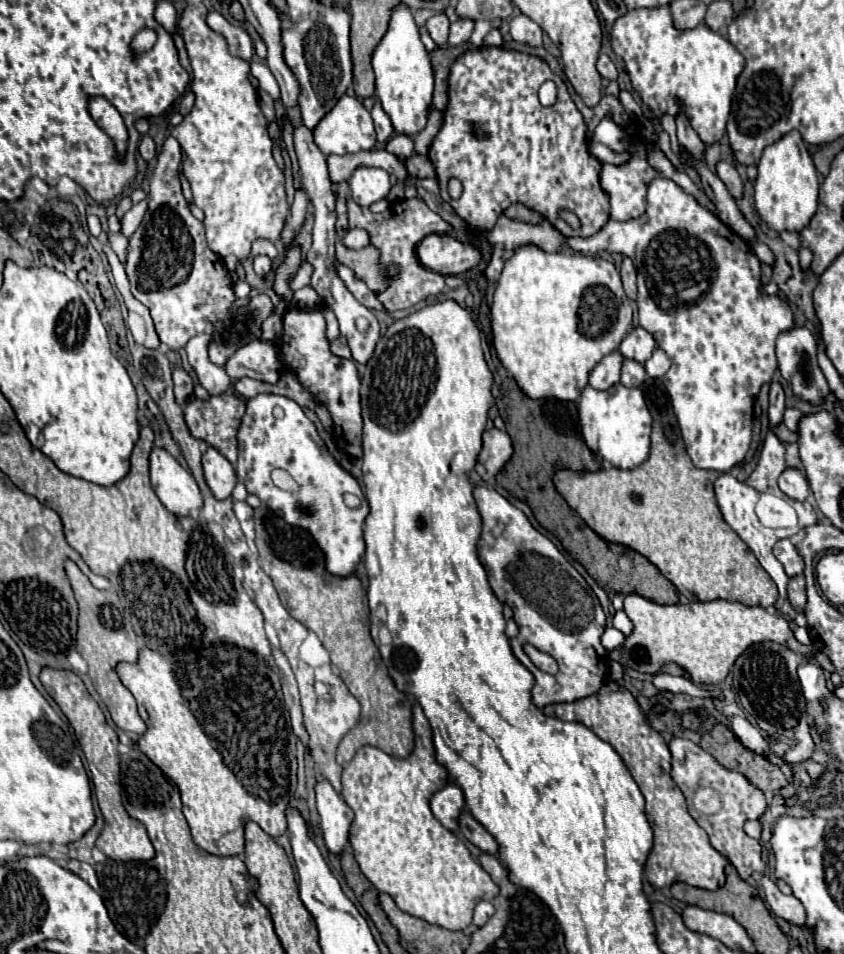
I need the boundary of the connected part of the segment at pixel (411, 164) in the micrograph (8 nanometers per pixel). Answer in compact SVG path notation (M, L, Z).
M411 156L405 160L407 170L411 172L411 176L419 176L419 178L435 178L435 168L431 164L431 160L427 156Z

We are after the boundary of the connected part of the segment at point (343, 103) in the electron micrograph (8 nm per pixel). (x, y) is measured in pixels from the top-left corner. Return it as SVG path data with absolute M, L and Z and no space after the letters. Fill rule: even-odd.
M343 96L335 108L323 116L323 120L317 124L317 128L313 130L313 138L315 144L319 146L319 150L323 154L355 154L355 152L363 152L363 150L371 150L375 146L375 128L373 128L373 118L371 112L361 104L359 98L355 96Z

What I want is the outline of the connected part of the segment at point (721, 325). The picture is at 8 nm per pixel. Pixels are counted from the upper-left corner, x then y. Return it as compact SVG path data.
M653 178L647 184L647 210L641 218L637 220L629 220L629 222L615 222L609 220L595 236L589 238L569 238L567 246L575 252L583 252L583 254L597 254L597 252L619 252L625 254L633 260L635 268L637 268L637 284L639 284L639 294L637 294L637 306L639 306L639 326L645 328L657 342L659 348L665 350L665 354L671 358L671 368L665 374L665 388L669 392L671 398L671 406L673 412L677 416L679 428L681 428L681 436L685 440L685 448L687 454L691 456L693 464L697 468L705 468L705 470L717 470L717 472L729 472L735 464L743 462L749 444L751 444L751 422L753 422L753 400L759 394L759 388L765 382L771 382L775 366L777 366L777 358L775 358L775 340L777 336L787 330L793 328L793 312L789 308L787 302L783 302L779 296L763 296L761 294L761 268L759 268L759 258L749 250L747 242L737 236L735 232L731 232L731 228L727 228L717 216L713 216L709 210L705 210L693 196L685 194L675 182L667 180L667 178Z

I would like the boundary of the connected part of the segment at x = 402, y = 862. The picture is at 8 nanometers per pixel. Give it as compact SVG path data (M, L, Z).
M419 702L413 704L412 723L417 736L415 750L409 754L409 758L393 758L375 746L363 746L361 750L357 750L355 758L343 768L341 796L355 812L355 820L349 830L353 856L367 880L379 892L389 894L403 912L447 930L465 930L471 924L473 908L481 900L493 900L499 894L499 888L481 868L481 864L473 860L467 846L433 816L429 808L429 798L433 796L433 792L447 784L449 774L435 758L431 726Z

